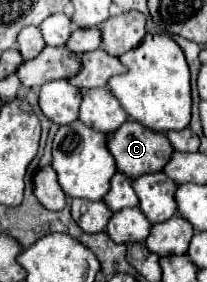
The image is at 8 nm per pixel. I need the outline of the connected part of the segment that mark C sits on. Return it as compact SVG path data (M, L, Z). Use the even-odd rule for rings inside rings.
M126 120L118 130L110 132L106 140L118 172L132 180L148 172L160 172L170 160L168 152L172 154L166 134L148 130L132 120Z

